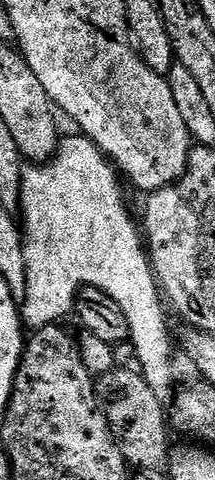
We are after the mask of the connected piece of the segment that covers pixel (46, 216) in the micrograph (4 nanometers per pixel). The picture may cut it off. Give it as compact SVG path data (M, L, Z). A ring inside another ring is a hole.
M63 137L58 151L50 161L27 165L22 172L20 229L26 269L26 296L20 302L22 321L31 331L55 325L66 313L74 310L74 300L83 286L100 288L100 292L112 296L112 300L120 304L128 320L129 345L134 346L134 354L138 357L137 369L158 398L169 399L175 386L174 362L170 359L170 326L166 323L167 307L160 297L158 279L154 277L147 251L144 249L139 223L138 226L134 223L124 199L110 198L110 186L106 182L96 183L94 194L74 194L74 190L82 186L81 180L74 178L74 174L79 174L90 182L98 178L98 162L94 159L96 147L93 142L78 138Z

